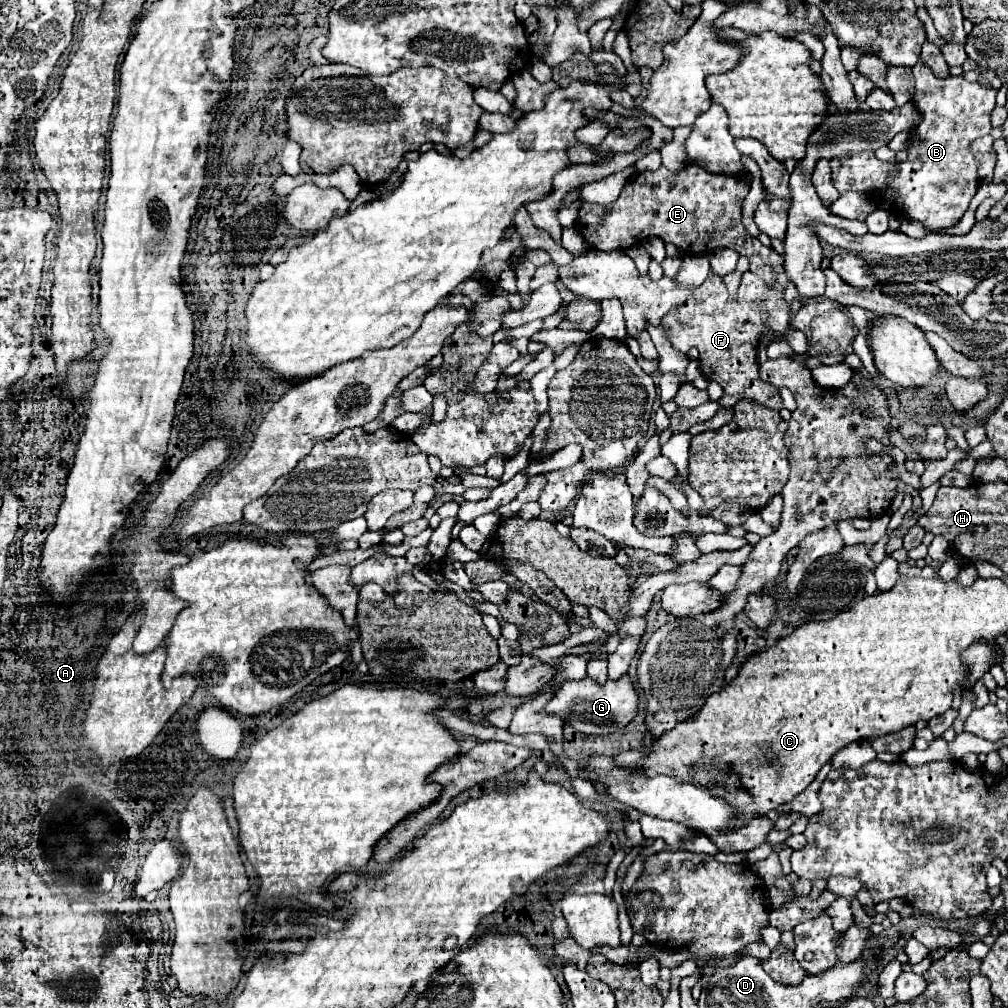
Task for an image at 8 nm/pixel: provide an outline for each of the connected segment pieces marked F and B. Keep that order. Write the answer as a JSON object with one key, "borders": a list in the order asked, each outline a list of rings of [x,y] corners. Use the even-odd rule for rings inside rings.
{"borders":[[[[745,272],[737,296],[727,294],[721,276],[709,274],[709,278],[697,290],[693,290],[691,298],[687,298],[683,306],[671,310],[671,314],[662,319],[661,325],[669,332],[669,340],[677,350],[685,354],[693,347],[699,350],[703,378],[709,382],[719,382],[723,388],[723,396],[717,400],[721,406],[735,406],[743,398],[753,398],[759,404],[781,410],[785,406],[779,390],[759,378],[757,348],[761,328],[769,326],[771,330],[785,330],[787,318],[789,306],[781,294],[777,294],[775,288],[765,286],[757,274]],[[763,314],[767,314],[769,320],[763,320]]],[[[923,62],[913,66],[913,76],[917,82],[913,102],[923,114],[923,120],[913,132],[909,158],[897,164],[897,174],[891,176],[889,170],[893,166],[875,158],[873,152],[859,152],[833,158],[831,180],[839,192],[877,192],[877,198],[891,202],[893,208],[903,212],[907,218],[917,220],[923,228],[935,232],[959,224],[979,188],[977,162],[971,154],[971,142],[977,136],[989,134],[989,114],[995,106],[995,90],[971,84],[963,76],[937,78]]]]}

